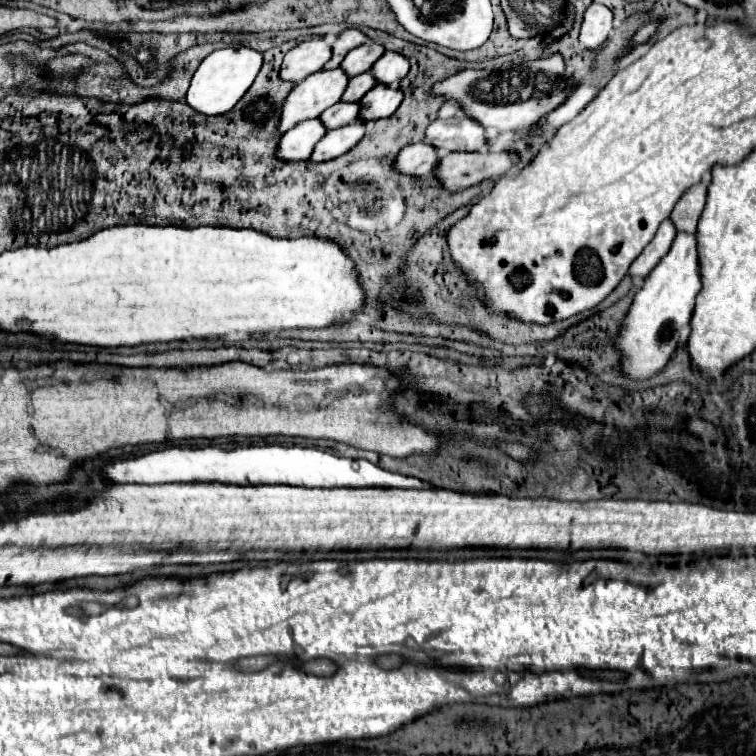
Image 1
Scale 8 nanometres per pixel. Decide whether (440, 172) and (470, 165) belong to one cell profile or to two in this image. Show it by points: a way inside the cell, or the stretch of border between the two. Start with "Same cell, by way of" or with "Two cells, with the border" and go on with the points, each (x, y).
Same cell, by way of (455, 170)

